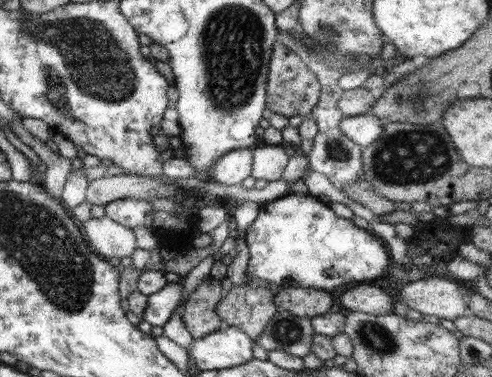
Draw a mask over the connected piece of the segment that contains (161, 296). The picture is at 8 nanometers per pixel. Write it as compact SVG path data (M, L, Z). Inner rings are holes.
M183 278L180 282L167 282L160 291L148 295L143 320L152 326L164 326L183 302L183 282Z

